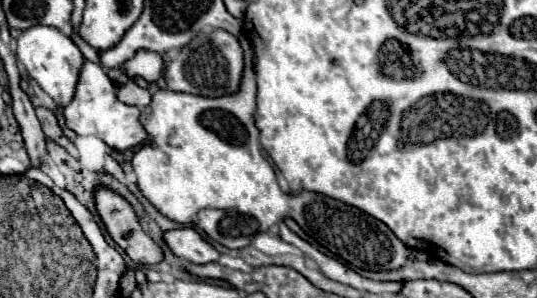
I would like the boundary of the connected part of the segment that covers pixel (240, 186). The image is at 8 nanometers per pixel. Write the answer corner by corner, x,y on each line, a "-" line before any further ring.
241,37
245,51
245,73
241,89
235,95
225,95
219,99
205,99
189,93
157,91
153,101
141,111
141,125
149,133
149,141
133,155
133,171
137,175
137,185
149,203
165,217
181,225
197,225
213,241
229,247
243,249
251,243
257,231
267,231
271,225
293,217
299,227
323,249
327,249
337,259
349,263
355,269
367,271
395,271
403,267
411,255
411,249
405,247
393,231
369,217
367,213
335,201
327,195
301,191
301,193
283,193
279,189
277,177
269,161
259,149
259,131
255,125
255,73
253,73
253,49
247,37

